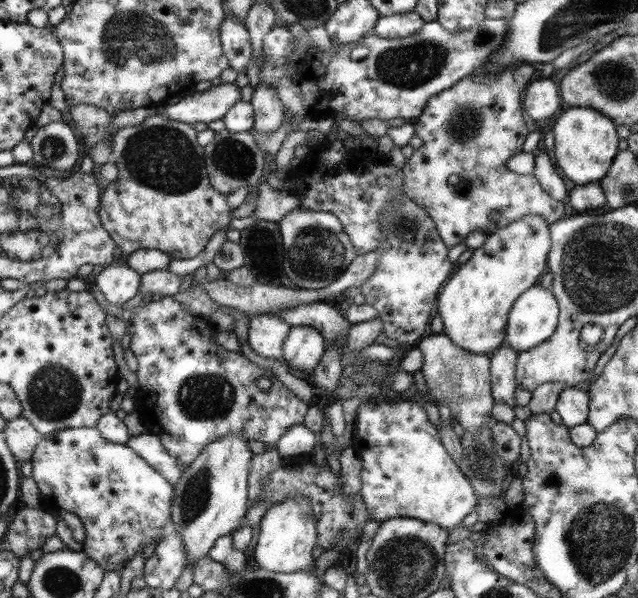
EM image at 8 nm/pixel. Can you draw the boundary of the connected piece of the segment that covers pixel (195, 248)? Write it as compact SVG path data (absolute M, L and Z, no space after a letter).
M156 114L150 116L137 126L128 126L127 128L120 128L115 130L115 133L111 135L113 138L111 159L116 164L120 174L116 181L107 184L105 187L105 194L103 195L103 204L100 209L102 214L103 226L106 227L106 232L111 235L111 239L115 242L115 245L121 249L123 254L128 256L131 253L135 253L137 250L159 250L167 254L170 259L183 260L195 258L201 251L203 251L207 243L211 240L212 236L220 230L228 230L229 223L232 219L230 217L231 212L235 208L231 208L226 201L226 195L221 191L215 190L209 182L207 171L205 170L205 157L204 146L197 143L197 130L194 126L185 122L179 122L178 120L171 120L164 115Z

